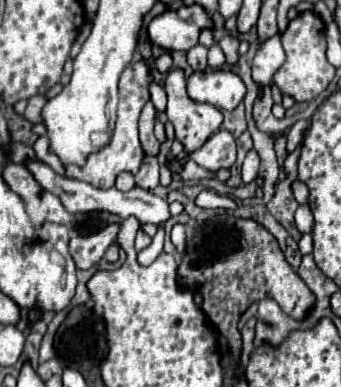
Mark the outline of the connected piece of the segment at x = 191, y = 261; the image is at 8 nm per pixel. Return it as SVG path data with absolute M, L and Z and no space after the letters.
M231 213L215 215L193 231L193 235L187 239L183 259L177 265L177 283L181 289L197 289L201 293L203 311L217 331L227 339L231 361L235 365L239 363L243 345L237 323L251 303L265 299L267 293L277 293L279 307L283 307L283 311L293 319L301 319L315 303L313 293L287 263L277 239L257 221L241 219Z

